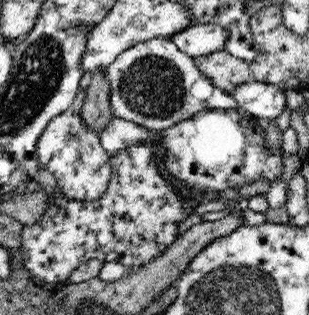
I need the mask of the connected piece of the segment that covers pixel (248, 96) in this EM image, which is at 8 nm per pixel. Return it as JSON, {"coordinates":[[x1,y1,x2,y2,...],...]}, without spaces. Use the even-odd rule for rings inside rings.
{"coordinates":[[252,79,236,85,231,94,241,110,264,122,277,119,287,109,284,90,273,84]]}

